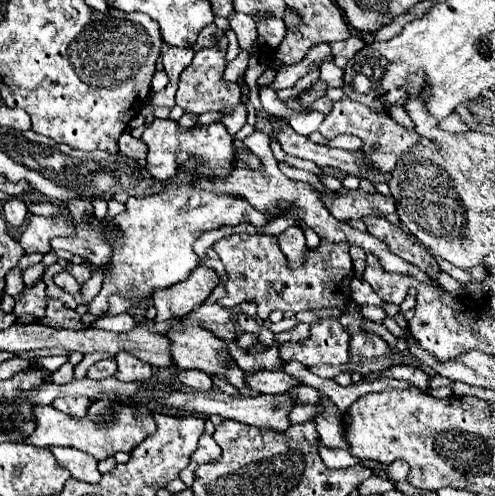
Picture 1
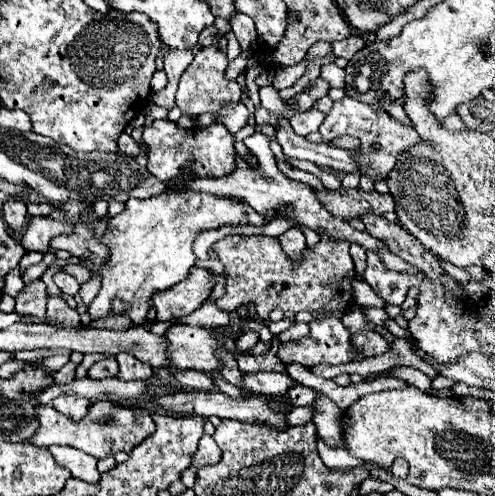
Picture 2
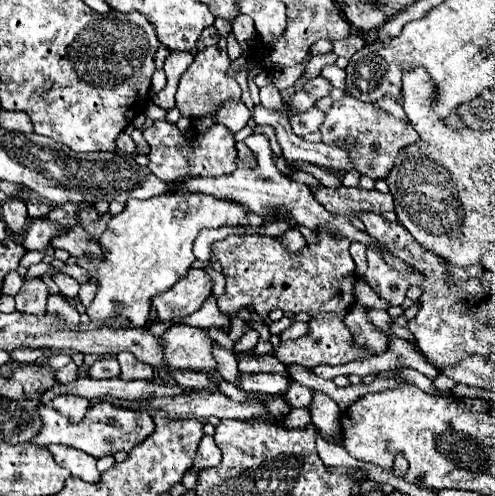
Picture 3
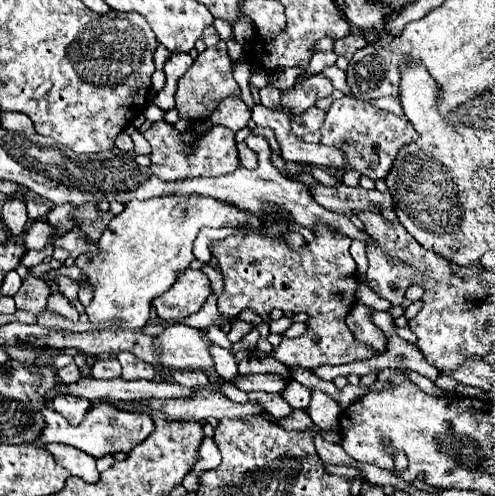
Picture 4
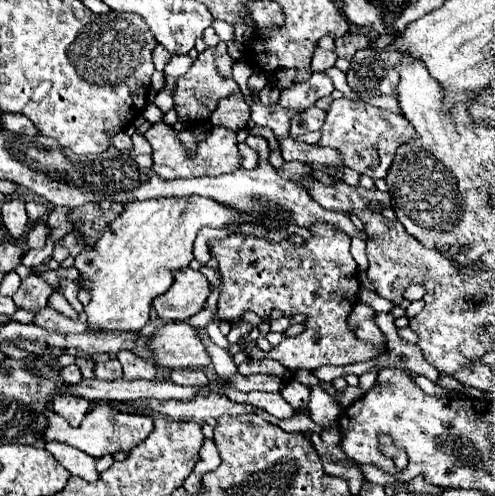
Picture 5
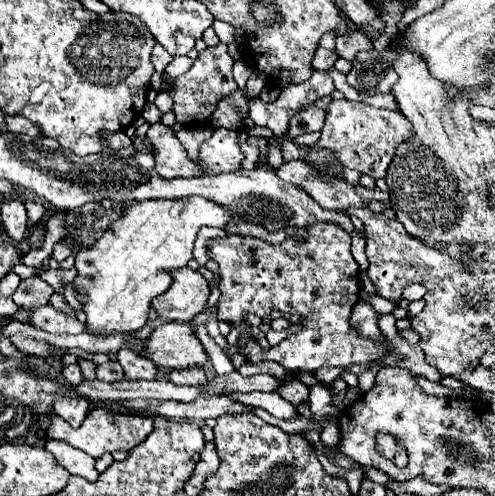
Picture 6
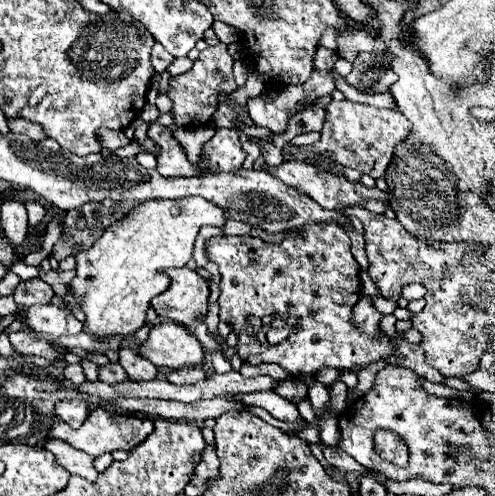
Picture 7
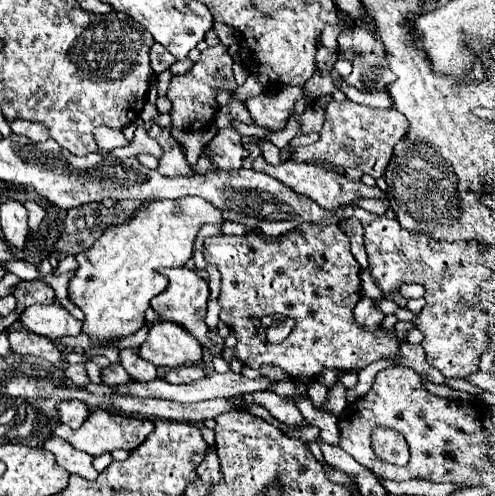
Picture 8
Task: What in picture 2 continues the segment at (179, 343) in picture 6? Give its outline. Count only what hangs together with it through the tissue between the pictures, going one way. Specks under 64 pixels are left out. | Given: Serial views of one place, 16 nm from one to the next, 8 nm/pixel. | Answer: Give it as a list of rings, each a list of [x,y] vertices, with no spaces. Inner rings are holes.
[[[172,326],[166,334],[170,366],[180,370],[202,370],[206,374],[220,374],[222,362],[216,350],[224,344],[216,340],[206,328],[200,326]]]

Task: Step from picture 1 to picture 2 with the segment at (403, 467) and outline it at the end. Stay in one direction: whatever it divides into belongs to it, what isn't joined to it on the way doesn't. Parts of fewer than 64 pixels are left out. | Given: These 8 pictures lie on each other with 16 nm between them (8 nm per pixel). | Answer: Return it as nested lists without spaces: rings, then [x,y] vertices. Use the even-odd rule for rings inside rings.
[[[394,460],[394,464],[388,468],[388,472],[396,478],[396,480],[404,480],[408,474],[408,462],[406,460]]]

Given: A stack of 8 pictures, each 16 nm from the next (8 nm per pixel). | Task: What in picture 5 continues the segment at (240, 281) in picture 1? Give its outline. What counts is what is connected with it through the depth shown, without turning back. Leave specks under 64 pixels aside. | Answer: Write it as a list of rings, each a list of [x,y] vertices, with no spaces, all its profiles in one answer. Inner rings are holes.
[[[314,224],[312,242],[294,248],[288,240],[270,242],[260,236],[232,234],[224,240],[210,244],[212,256],[218,260],[222,274],[222,294],[218,298],[218,316],[236,322],[244,310],[268,316],[274,308],[284,314],[306,314],[306,330],[296,338],[282,340],[270,352],[248,346],[246,352],[252,360],[274,358],[288,370],[304,368],[316,370],[318,366],[344,366],[364,362],[380,354],[372,344],[360,342],[348,328],[346,318],[356,304],[356,262],[350,256],[350,240],[344,232],[330,224]]]

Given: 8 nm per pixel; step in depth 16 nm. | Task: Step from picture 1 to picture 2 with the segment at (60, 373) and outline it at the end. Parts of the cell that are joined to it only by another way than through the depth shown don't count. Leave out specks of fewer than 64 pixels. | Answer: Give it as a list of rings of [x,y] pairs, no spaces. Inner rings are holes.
[[[68,362],[68,364],[62,366],[60,370],[56,370],[56,372],[52,374],[52,378],[54,378],[56,384],[68,384],[68,382],[74,380],[74,370],[76,370],[76,366],[74,366],[72,362]]]

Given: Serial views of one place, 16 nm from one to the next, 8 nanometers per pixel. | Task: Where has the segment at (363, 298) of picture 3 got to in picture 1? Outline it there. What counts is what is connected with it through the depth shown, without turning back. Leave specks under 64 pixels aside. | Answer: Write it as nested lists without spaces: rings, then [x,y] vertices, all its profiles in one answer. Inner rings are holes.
[[[354,278],[350,282],[350,290],[352,292],[352,300],[358,302],[358,306],[364,306],[364,304],[374,304],[374,306],[382,306],[382,298],[376,296],[376,292],[372,290],[372,286],[362,280],[362,278]]]

